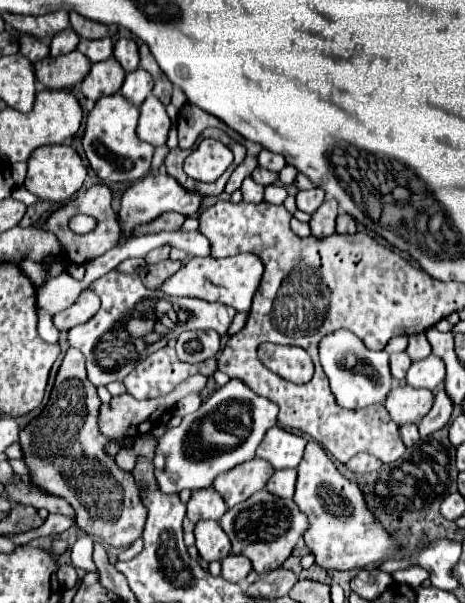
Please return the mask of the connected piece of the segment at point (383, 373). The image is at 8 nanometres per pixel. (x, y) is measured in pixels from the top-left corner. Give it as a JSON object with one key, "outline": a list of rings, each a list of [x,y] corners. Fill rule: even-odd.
{"outline":[[[339,329],[321,339],[318,351],[321,366],[332,386],[332,394],[340,406],[364,408],[376,402],[384,402],[392,388],[388,354],[384,350],[366,350],[360,338],[346,329]]]}

